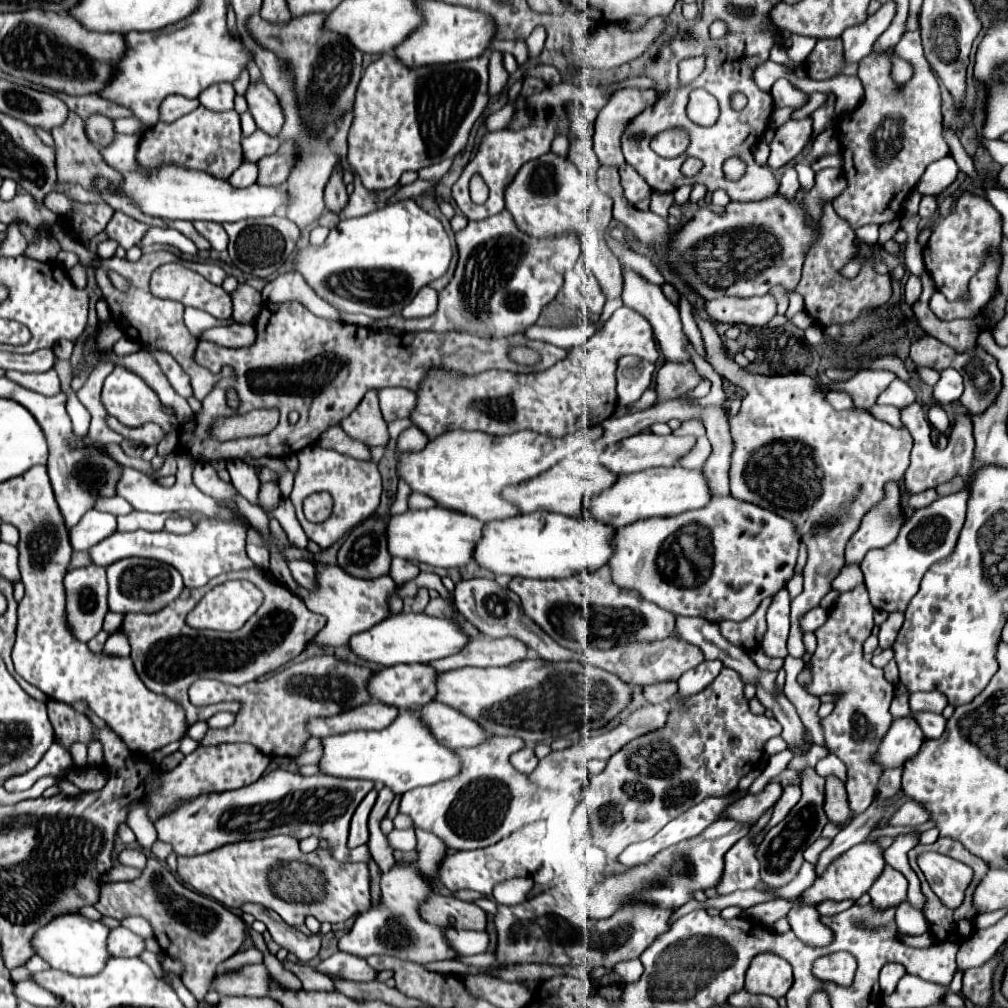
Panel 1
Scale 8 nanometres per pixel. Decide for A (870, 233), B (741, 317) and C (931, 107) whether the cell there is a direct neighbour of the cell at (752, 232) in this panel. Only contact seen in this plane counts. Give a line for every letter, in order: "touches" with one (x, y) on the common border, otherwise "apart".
A: apart
B: touches (738, 296)
C: touches (846, 187)

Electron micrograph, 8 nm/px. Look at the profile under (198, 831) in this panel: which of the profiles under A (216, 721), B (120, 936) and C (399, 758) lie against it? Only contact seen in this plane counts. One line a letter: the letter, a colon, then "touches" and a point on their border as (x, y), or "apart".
A: apart
B: apart
C: touches (348, 778)

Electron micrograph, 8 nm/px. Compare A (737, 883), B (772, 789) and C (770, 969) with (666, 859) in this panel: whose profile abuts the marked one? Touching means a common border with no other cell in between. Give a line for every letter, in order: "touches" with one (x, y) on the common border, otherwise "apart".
A: touches (724, 860)
B: touches (734, 822)
C: apart

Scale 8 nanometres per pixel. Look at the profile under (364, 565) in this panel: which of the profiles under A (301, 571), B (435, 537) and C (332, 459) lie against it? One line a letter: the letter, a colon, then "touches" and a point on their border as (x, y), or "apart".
A: apart
B: touches (388, 538)
C: touches (364, 519)

